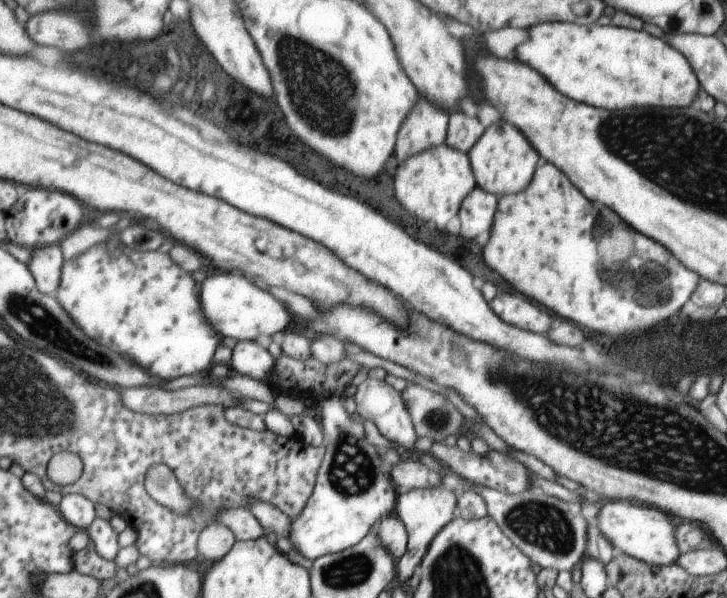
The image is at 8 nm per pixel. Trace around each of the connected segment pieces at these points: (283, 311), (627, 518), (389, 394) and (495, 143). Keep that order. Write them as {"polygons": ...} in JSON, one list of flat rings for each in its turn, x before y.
{"polygons":[[[216,274,216,276,210,276,208,280,202,282,202,301,204,302,204,308,208,318,212,322,212,326,216,328,218,332,225,337,232,337,239,341,255,341,259,336,266,335,270,338,274,338,274,334,286,330,292,322,292,314,288,312,288,308,270,292,266,292,264,286,260,284,254,284,252,280,248,280,246,276,242,274]],[[607,500,601,503,598,530,612,543,615,552,628,554,646,564,668,566,677,563,681,555,675,539,679,522,650,505,640,506,640,503,627,500]],[[368,376,357,386,357,391,353,396,356,402,356,415,359,418,370,420,384,438,390,440,394,445,404,446,412,454,414,453,414,444,419,435,415,431,415,425,412,424,410,410,404,406,405,400,402,400,402,396,392,386,388,386,384,379]],[[500,121,486,127,476,144,468,150,467,155,471,159,472,172,475,172,476,184,495,194,497,197,508,194,519,194,528,188,536,173,542,157,532,148,532,144,526,140,526,136,508,122]]]}

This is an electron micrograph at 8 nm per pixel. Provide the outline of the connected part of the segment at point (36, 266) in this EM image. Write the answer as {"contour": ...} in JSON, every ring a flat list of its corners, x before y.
{"contour":[[62,245,40,246,33,251,34,258,27,263,36,277,38,288,43,290,44,294,56,297,62,282,62,272,66,266]]}

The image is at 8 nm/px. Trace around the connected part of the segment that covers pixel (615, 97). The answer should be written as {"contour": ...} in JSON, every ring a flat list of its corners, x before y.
{"contour":[[542,22,528,30,528,40,516,48,516,58,536,68,540,76,548,76,564,96,598,108,688,106,700,88,690,61,671,44,650,33,614,25]]}

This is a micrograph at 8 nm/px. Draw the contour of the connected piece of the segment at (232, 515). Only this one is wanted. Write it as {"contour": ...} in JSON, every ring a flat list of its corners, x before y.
{"contour":[[249,508,224,510,216,520,229,526,236,533,238,541,258,540,268,534,263,522]]}

